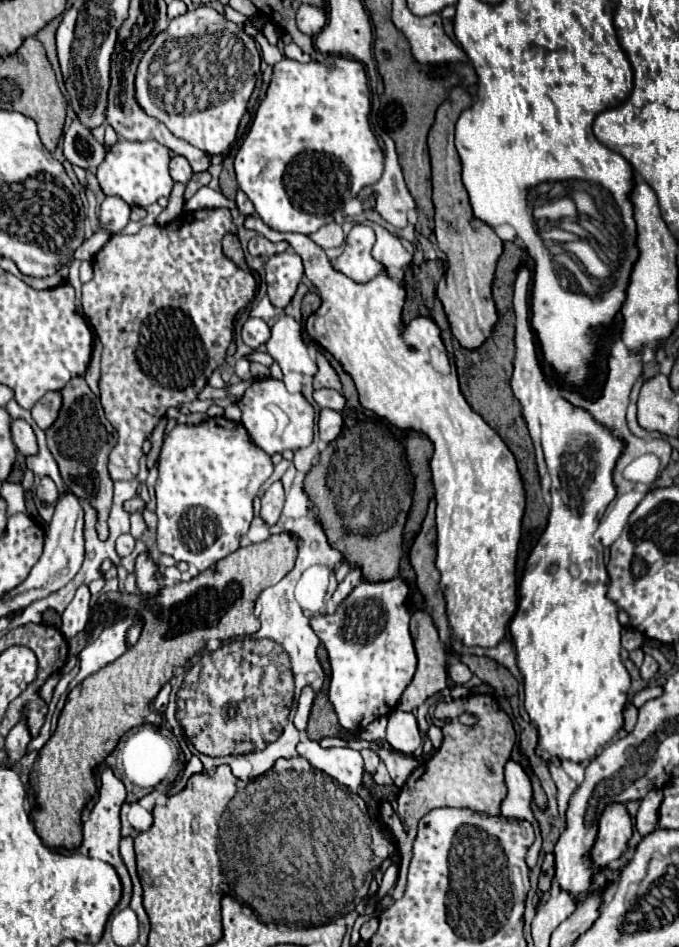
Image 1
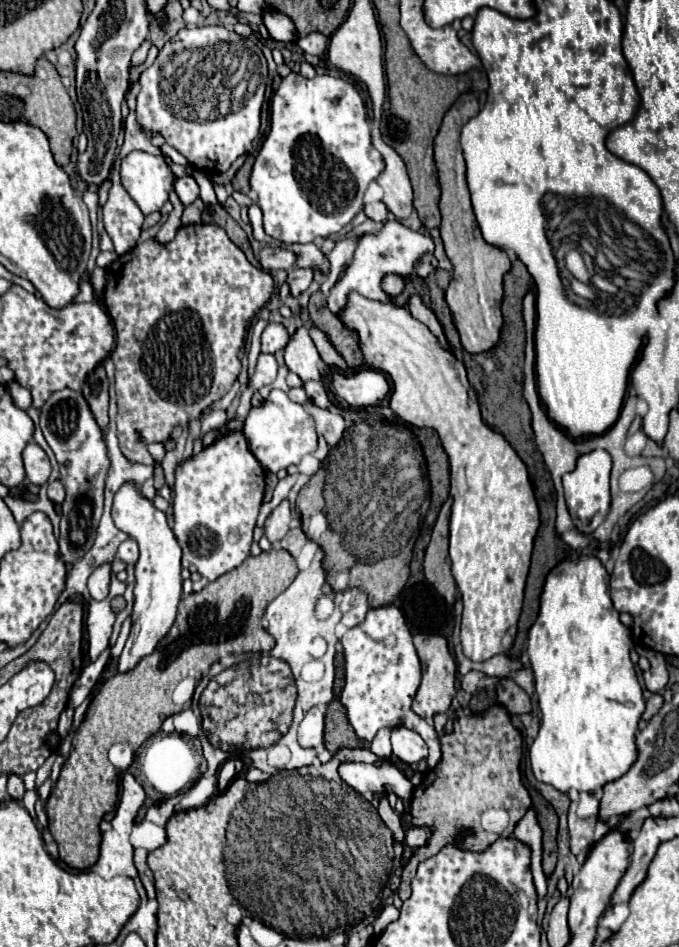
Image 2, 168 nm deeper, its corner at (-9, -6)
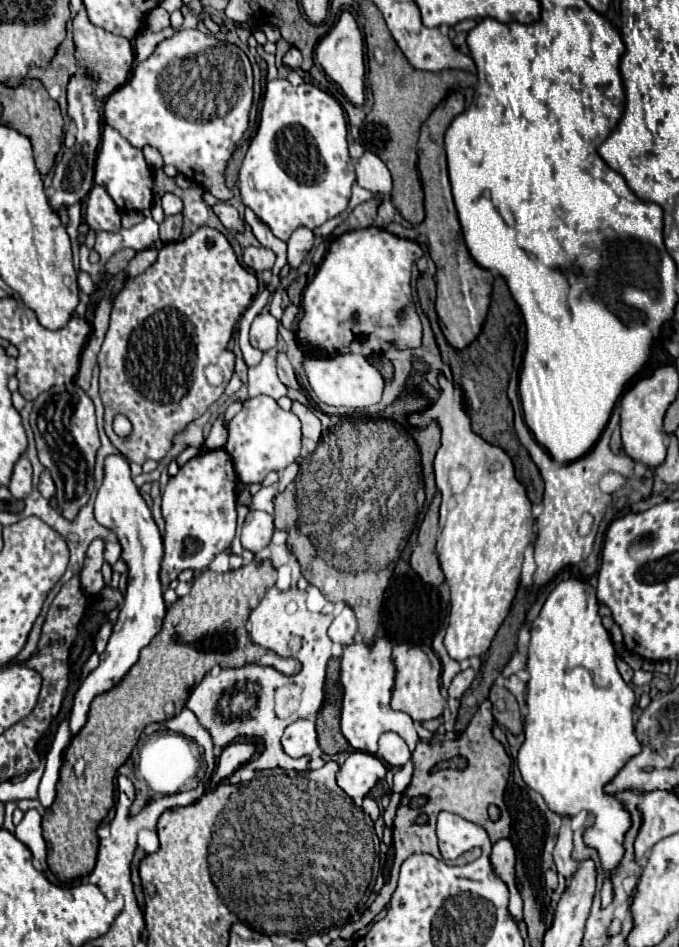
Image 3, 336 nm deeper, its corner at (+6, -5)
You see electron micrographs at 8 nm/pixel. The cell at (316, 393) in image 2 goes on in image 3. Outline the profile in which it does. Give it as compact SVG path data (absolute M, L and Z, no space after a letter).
M277 351L275 361L277 361L277 375L279 375L279 379L281 379L287 387L301 389L301 387L299 387L299 383L297 383L297 379L295 379L295 371L293 371L293 367L291 367L289 359L287 359L287 353Z

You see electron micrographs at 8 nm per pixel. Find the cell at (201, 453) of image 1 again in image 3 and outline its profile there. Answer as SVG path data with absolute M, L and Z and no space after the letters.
M223 449L193 457L173 479L169 479L163 491L163 517L167 523L163 535L165 553L161 561L163 589L167 589L183 569L203 571L211 565L215 555L229 549L237 523L237 481L233 461Z

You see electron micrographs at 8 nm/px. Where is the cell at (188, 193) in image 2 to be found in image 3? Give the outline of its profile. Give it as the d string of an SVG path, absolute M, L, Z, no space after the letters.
M165 193L161 199L161 207L165 211L165 215L175 215L183 211L183 201L179 197L175 197L173 193Z

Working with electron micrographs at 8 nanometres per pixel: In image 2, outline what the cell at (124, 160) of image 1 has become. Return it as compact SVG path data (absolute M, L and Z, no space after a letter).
M130 152L120 160L120 184L144 214L156 212L174 190L174 174L164 156Z

